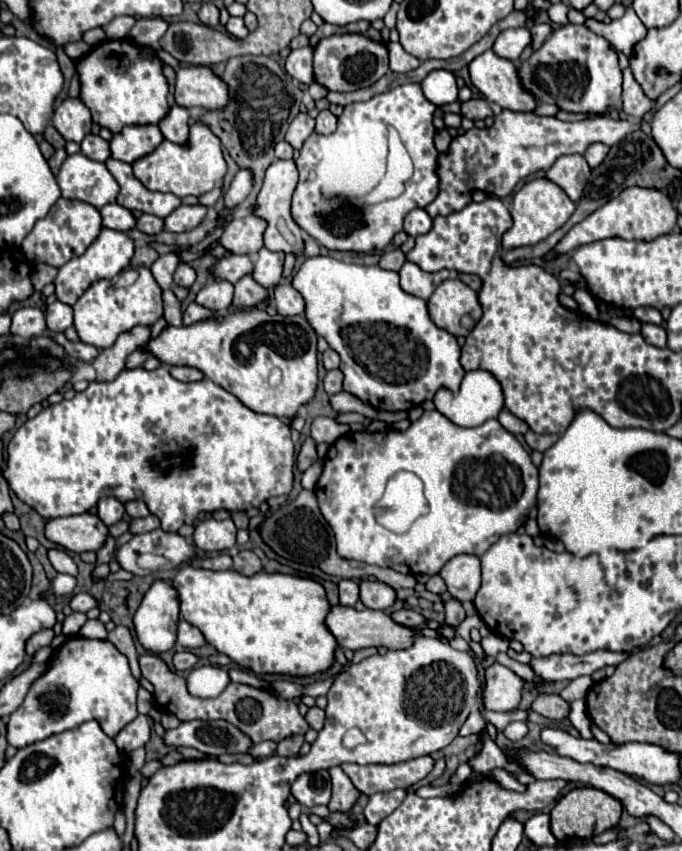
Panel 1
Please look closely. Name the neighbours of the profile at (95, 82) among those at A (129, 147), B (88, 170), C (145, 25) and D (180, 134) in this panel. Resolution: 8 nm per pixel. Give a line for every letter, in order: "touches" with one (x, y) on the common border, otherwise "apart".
A: touches (135, 125)
B: apart
C: touches (138, 42)
D: touches (166, 114)

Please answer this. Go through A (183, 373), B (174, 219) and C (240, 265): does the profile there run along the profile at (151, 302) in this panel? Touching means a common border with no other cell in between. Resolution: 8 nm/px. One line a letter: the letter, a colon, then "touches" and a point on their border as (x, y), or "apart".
A: apart
B: apart
C: apart

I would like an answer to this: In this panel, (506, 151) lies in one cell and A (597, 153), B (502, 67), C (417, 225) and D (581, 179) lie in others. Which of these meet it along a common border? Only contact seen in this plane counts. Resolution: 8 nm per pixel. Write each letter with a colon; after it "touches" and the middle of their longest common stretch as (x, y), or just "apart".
A: touches (595, 143)
B: touches (516, 111)
C: touches (428, 214)
D: touches (560, 156)

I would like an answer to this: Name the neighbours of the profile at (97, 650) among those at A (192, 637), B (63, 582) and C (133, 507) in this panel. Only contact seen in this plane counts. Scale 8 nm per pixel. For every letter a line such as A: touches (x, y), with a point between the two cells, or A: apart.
A: apart
B: apart
C: apart

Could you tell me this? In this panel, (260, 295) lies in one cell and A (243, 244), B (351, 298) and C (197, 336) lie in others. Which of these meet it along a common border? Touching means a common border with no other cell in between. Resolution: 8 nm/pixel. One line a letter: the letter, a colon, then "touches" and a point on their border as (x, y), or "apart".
A: apart
B: apart
C: touches (246, 308)

